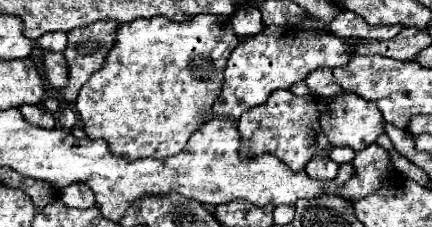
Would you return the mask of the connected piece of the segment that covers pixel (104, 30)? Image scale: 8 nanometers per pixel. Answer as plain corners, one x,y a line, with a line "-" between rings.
98,20
96,24
68,32
68,46
64,50
68,62
68,84
58,96
60,100
76,102
80,88
96,70
102,68
104,58
114,44
116,26
118,24
112,20

